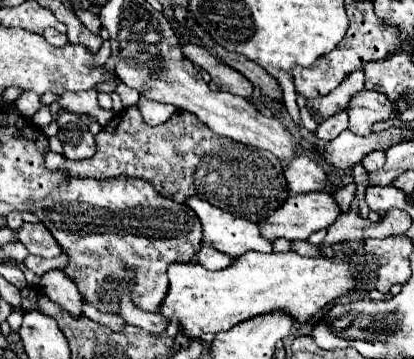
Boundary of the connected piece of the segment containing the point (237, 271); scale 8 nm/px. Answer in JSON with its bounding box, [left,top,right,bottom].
[159,251,359,337]

